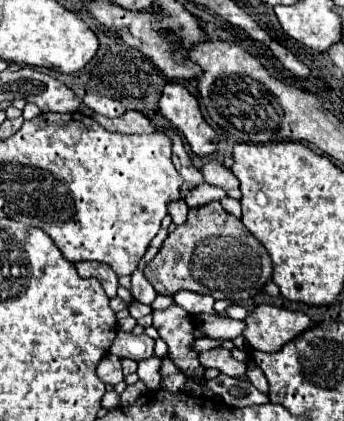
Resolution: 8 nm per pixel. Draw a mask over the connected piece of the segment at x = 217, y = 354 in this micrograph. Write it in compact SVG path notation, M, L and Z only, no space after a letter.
M213 348L207 352L199 352L199 362L203 368L217 368L223 374L233 376L233 378L245 376L245 364L233 360L229 350L225 348Z

